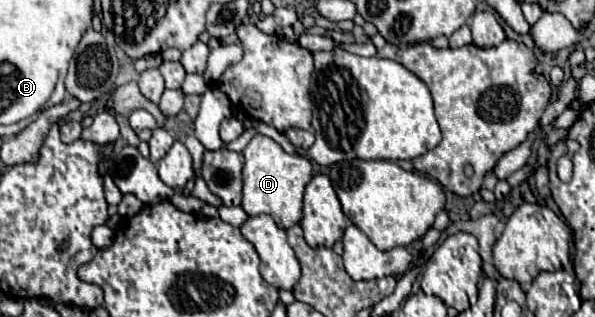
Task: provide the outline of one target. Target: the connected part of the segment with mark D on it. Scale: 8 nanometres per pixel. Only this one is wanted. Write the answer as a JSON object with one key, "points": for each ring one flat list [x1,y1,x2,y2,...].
{"points":[[255,134,243,150,243,210,249,216,269,214,279,228,297,224,303,216,303,190,313,176,313,166,305,156,287,154,273,138]]}

